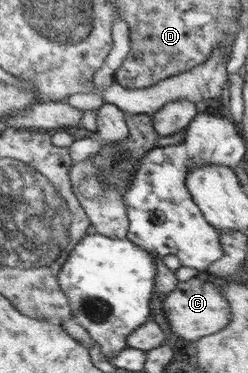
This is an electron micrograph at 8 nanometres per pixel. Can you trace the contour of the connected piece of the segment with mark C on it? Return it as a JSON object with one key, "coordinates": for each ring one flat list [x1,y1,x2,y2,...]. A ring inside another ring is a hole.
{"coordinates":[[194,276,187,281,178,282,176,289,164,299,164,314,170,321,170,329,182,339,197,341,204,335,212,335,223,330,230,323,230,304,224,294,212,283,204,283]]}

